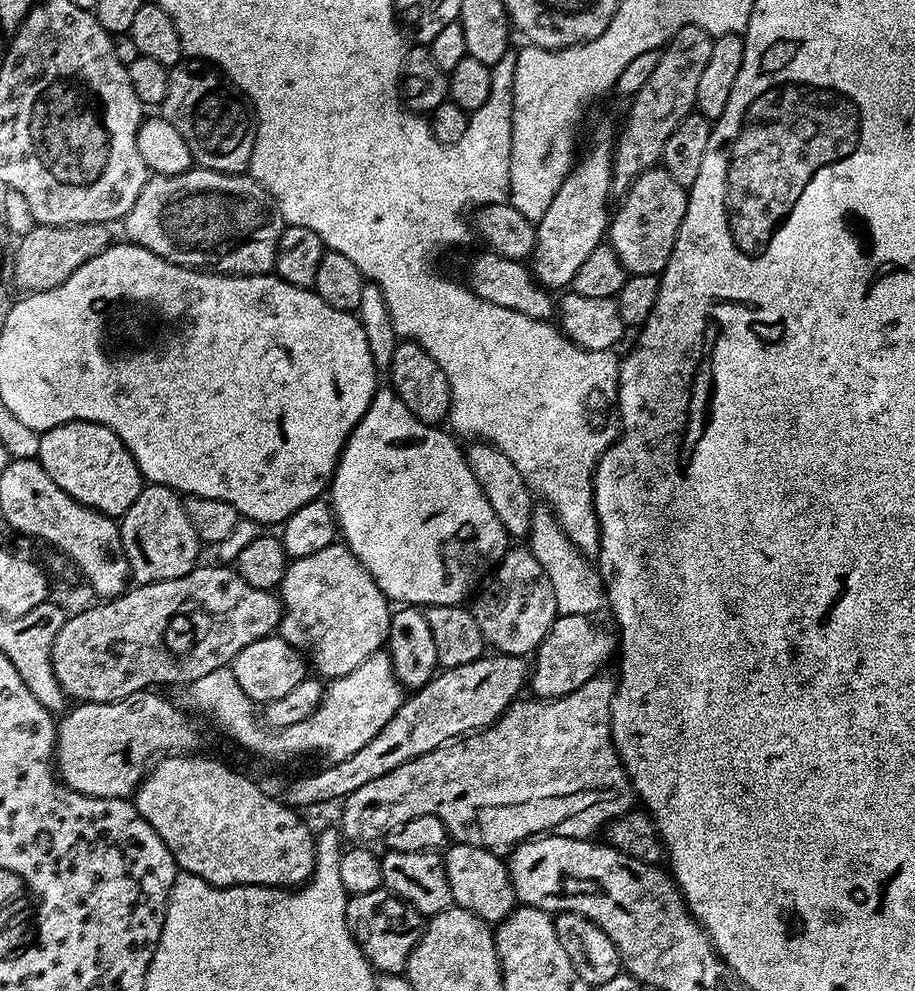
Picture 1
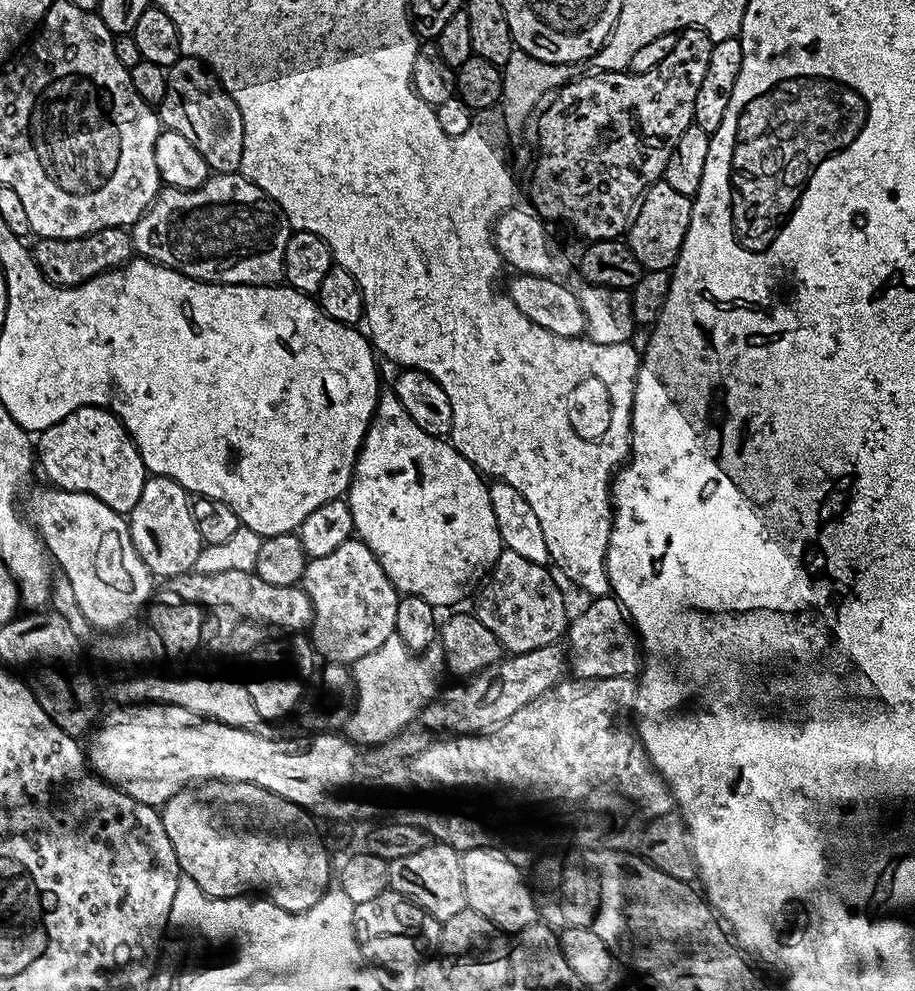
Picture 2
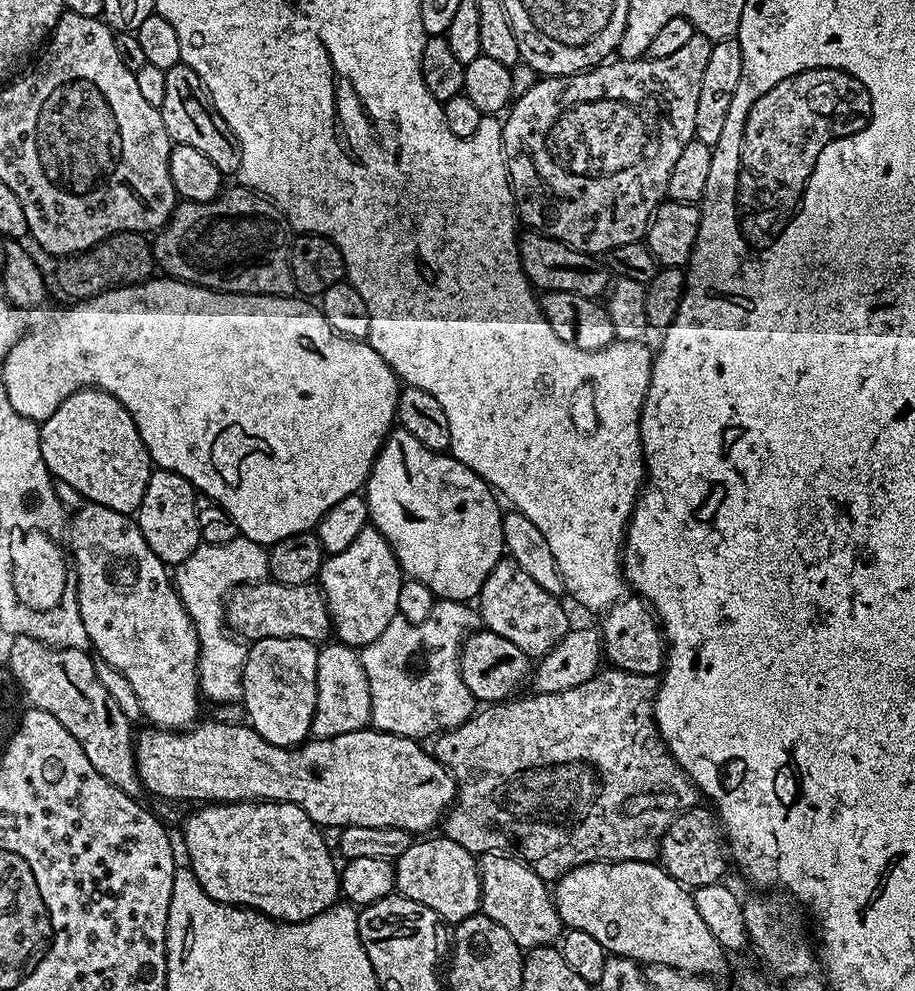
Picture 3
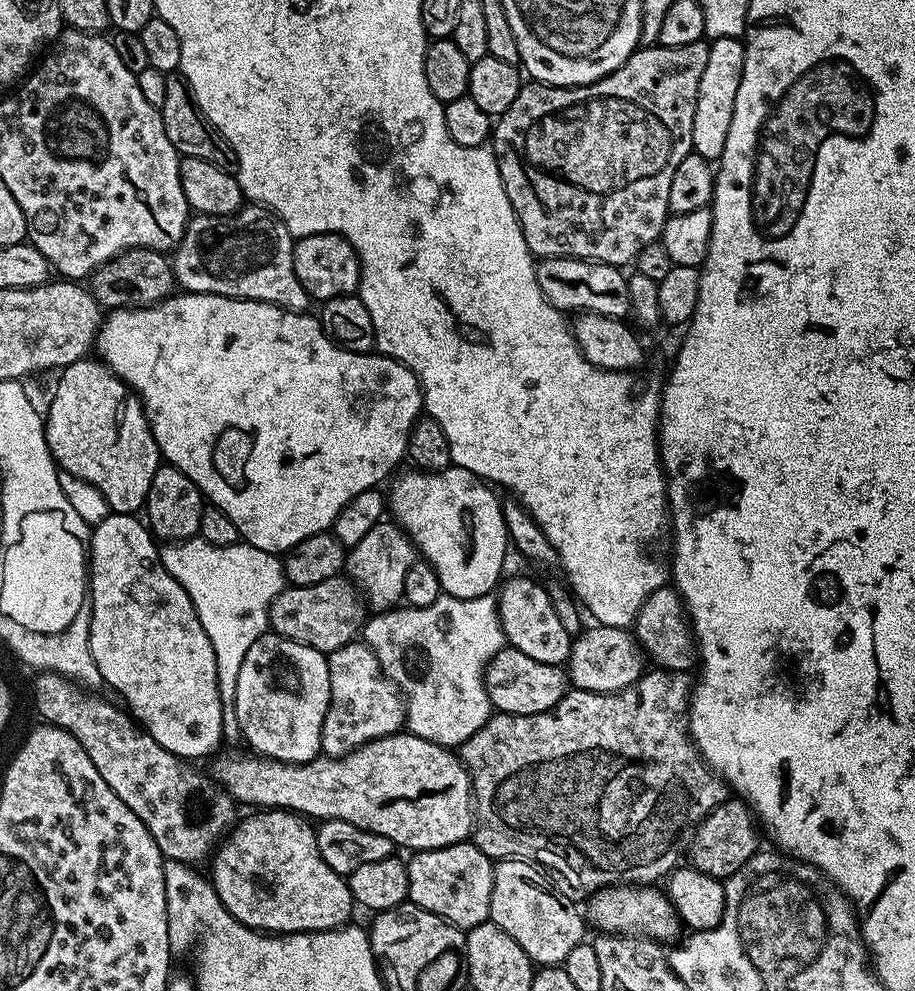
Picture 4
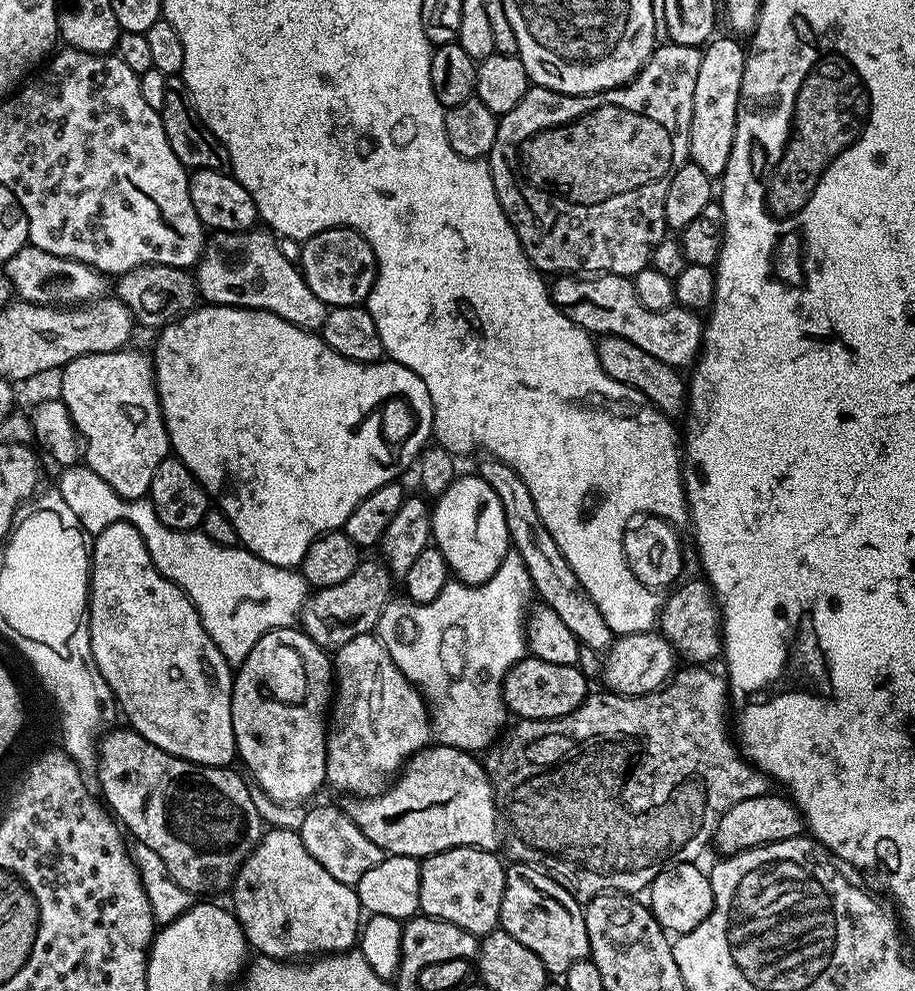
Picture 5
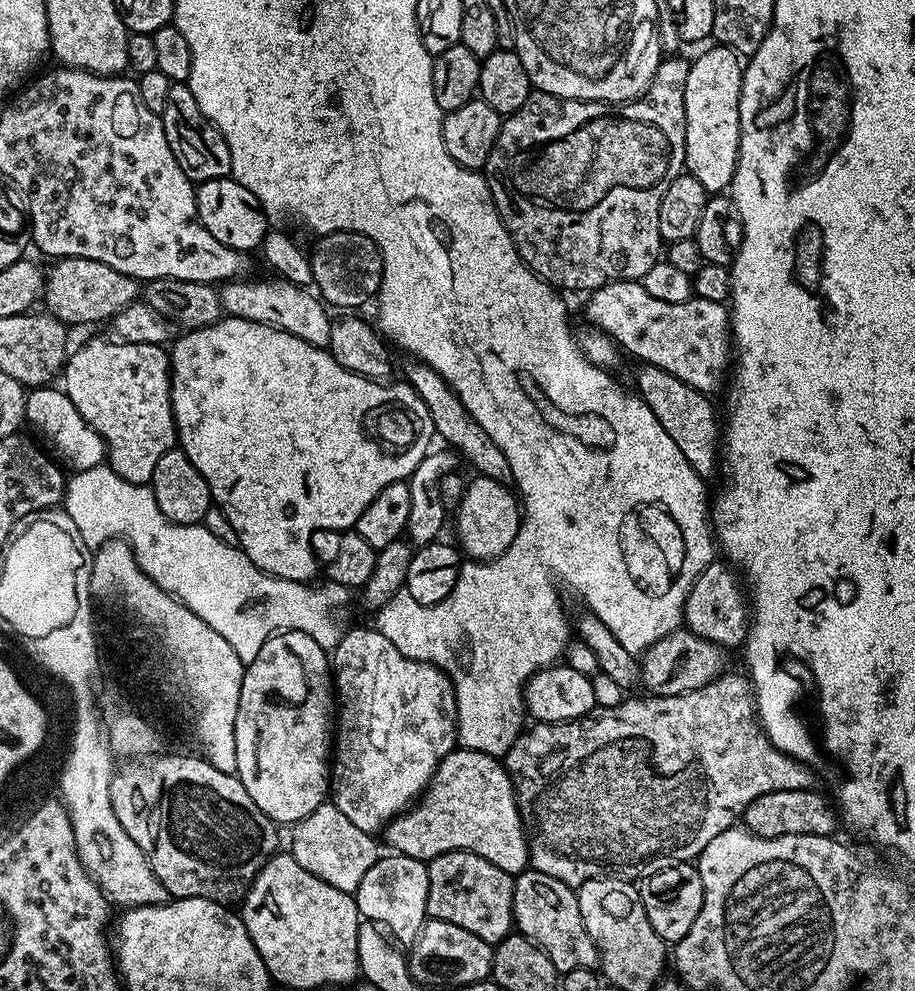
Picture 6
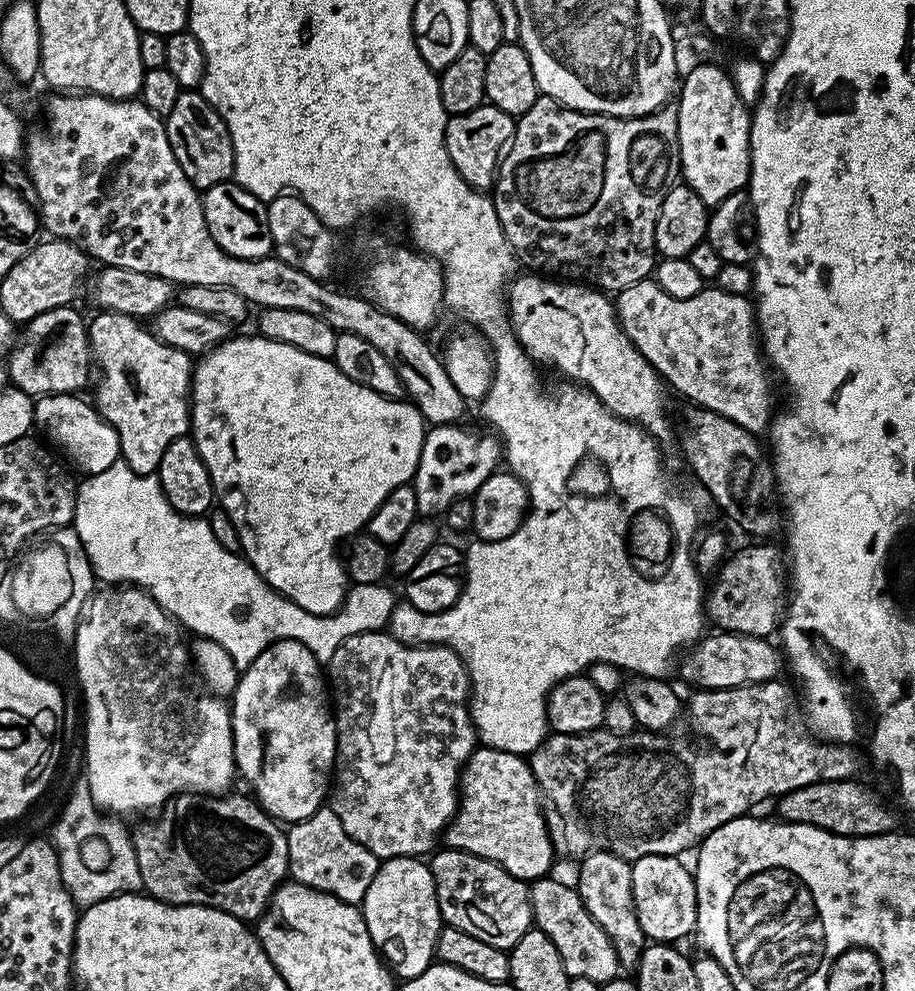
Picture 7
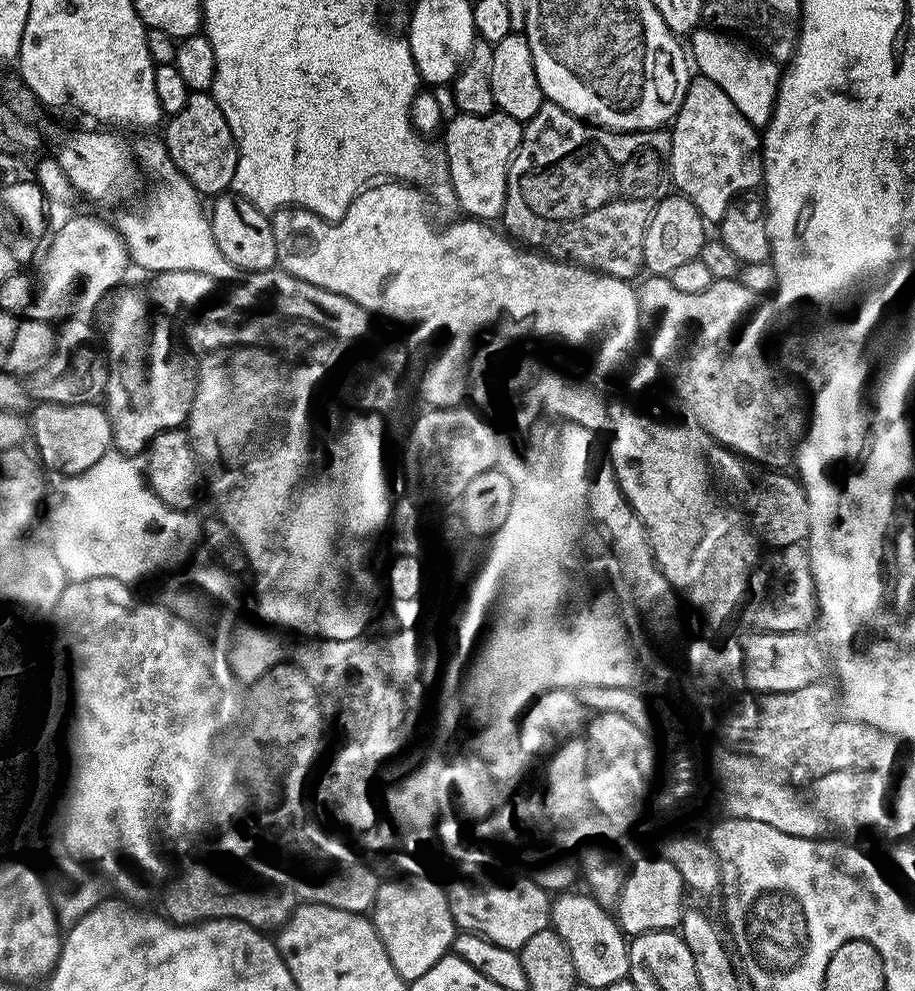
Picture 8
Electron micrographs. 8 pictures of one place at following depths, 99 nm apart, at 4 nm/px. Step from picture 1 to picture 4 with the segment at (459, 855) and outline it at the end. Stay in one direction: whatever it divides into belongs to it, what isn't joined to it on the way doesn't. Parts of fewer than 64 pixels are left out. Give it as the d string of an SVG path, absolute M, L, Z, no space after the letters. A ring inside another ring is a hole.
M498 860L495 861L492 873L494 874L494 890L490 890L491 923L496 924L502 930L506 930L506 934L510 934L510 938L514 938L514 942L518 942L518 946L522 946L522 950L526 950L526 954L531 958L533 965L563 965L566 954L570 954L570 950L574 950L574 946L578 946L585 939L586 920L581 909L579 912L576 909L575 902L570 897L563 896L547 880L549 877L537 865L529 861Z

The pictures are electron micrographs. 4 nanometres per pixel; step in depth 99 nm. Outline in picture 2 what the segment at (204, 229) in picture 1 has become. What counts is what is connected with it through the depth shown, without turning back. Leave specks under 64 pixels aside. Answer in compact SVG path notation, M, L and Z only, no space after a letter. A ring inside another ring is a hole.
M239 172L209 175L208 181L194 190L161 187L154 202L130 228L132 246L137 257L153 260L176 272L207 284L245 284L270 286L284 280L284 255L290 225L263 190Z

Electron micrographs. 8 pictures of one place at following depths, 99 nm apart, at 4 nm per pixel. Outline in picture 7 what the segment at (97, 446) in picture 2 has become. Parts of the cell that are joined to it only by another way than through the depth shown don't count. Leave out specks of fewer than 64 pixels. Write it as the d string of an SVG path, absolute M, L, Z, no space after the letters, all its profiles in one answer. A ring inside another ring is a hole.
M100 310L95 313L97 316L93 320L87 321L88 344L92 347L93 361L100 368L100 381L96 384L96 400L94 399L94 407L99 412L102 419L118 434L118 442L120 443L120 459L130 466L130 470L134 470L137 476L150 476L159 469L162 462L162 454L166 454L166 446L170 446L172 440L177 440L179 436L188 436L190 432L190 393L192 391L192 370L194 367L193 357L182 350L174 350L174 346L166 346L166 342L159 340L156 335L147 327L144 328L139 319L126 314L118 314L117 312L109 312Z

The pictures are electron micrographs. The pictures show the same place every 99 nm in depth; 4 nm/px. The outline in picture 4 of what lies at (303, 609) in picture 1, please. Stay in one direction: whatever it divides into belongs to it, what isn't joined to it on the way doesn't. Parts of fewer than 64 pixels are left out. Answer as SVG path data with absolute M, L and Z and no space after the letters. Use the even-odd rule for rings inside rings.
M385 518L366 533L358 546L347 549L343 571L347 579L362 593L367 607L373 613L387 612L401 603L406 582L406 570L418 559L415 544L399 524Z

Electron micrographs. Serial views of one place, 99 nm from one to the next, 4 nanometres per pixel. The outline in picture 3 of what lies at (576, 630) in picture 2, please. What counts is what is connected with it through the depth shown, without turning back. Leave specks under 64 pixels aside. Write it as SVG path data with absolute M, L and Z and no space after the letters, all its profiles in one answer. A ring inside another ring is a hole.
M635 594L629 595L607 609L602 619L604 621L598 624L602 633L602 656L611 667L621 668L630 674L661 675L666 659L666 641L659 619L647 600Z

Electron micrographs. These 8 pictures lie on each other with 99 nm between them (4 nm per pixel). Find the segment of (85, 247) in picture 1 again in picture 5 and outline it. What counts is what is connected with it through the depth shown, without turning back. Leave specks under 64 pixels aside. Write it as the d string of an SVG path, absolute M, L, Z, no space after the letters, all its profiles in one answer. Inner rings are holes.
M139 264L129 272L119 273L114 284L115 299L121 300L132 312L137 325L145 324L148 328L159 330L165 324L185 316L198 304L196 277L189 269L175 268L165 264Z

